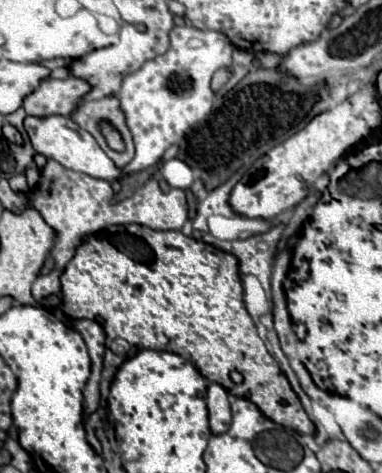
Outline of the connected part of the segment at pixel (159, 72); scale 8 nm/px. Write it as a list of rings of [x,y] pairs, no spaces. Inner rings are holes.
[[[175,26],[169,38],[171,48],[165,54],[145,62],[141,70],[123,78],[119,100],[137,150],[135,158],[123,168],[127,174],[155,166],[171,144],[179,142],[193,124],[207,118],[215,98],[209,86],[211,74],[219,68],[231,70],[233,44],[223,34],[213,30],[201,32],[193,26]]]

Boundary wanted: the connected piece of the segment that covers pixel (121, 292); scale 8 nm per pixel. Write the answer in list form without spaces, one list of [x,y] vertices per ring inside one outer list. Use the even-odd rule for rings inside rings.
[[[141,224],[107,226],[83,238],[75,256],[61,274],[61,294],[65,314],[71,318],[99,320],[107,340],[123,338],[135,350],[167,350],[193,362],[197,370],[209,380],[221,384],[231,396],[249,398],[267,418],[293,428],[297,432],[313,434],[313,422],[301,408],[299,398],[291,390],[287,378],[279,370],[273,356],[267,352],[263,340],[257,336],[255,324],[243,302],[243,288],[239,280],[239,262],[233,254],[221,252],[215,246],[199,242],[177,230],[151,230]],[[229,372],[241,372],[243,382],[235,384]]]

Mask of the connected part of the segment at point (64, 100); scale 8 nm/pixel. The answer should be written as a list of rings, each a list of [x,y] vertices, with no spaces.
[[[65,78],[65,80],[43,80],[31,94],[25,96],[23,108],[31,116],[49,116],[61,114],[69,116],[75,108],[79,98],[89,90],[89,84],[79,78]]]

